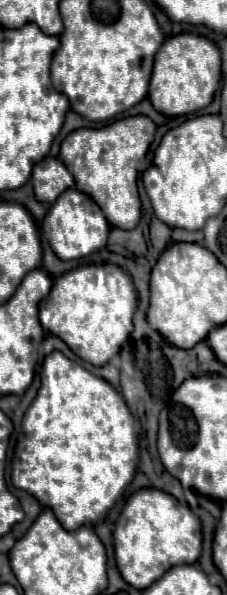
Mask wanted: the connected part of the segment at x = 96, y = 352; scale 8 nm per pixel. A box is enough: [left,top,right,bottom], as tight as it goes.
[39,265,137,367]

